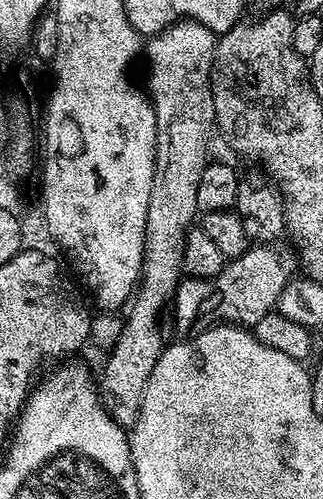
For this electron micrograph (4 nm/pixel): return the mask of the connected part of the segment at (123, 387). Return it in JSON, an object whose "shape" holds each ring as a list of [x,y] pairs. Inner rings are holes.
{"shape":[[[181,20],[172,26],[167,26],[160,33],[151,35],[146,42],[146,54],[148,50],[148,86],[146,85],[146,93],[154,108],[154,124],[156,125],[156,171],[154,172],[154,180],[152,181],[152,191],[150,192],[150,204],[146,212],[146,236],[144,237],[144,263],[140,269],[140,281],[138,289],[135,291],[134,297],[131,299],[130,305],[127,307],[126,313],[123,315],[124,327],[122,328],[122,336],[118,336],[118,344],[114,344],[114,348],[107,355],[108,363],[104,366],[100,378],[98,374],[98,393],[100,402],[104,406],[105,412],[123,428],[131,428],[135,426],[140,409],[142,408],[142,400],[144,399],[144,389],[146,388],[146,380],[150,380],[150,372],[154,372],[154,364],[158,364],[160,353],[164,350],[166,339],[160,335],[160,317],[164,314],[164,309],[169,309],[170,303],[175,299],[176,288],[182,281],[184,274],[184,265],[182,264],[182,256],[184,255],[184,245],[186,244],[186,236],[189,230],[193,229],[194,223],[198,218],[198,180],[202,180],[202,172],[210,164],[208,158],[208,141],[211,140],[212,134],[214,138],[214,123],[216,113],[214,112],[214,100],[212,99],[212,89],[208,83],[210,76],[210,64],[214,56],[214,48],[216,47],[217,35],[212,33],[210,28],[206,28],[203,24],[195,20]]]}

